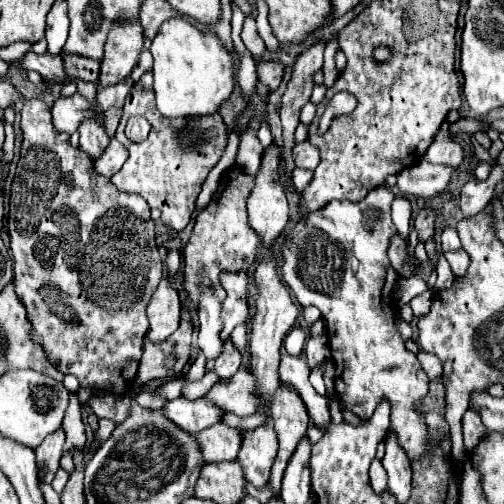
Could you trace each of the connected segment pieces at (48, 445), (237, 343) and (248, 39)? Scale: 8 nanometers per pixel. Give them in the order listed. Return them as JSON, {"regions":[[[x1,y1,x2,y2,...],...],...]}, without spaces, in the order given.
{"regions":[[[56,430,52,432,36,450,36,460,38,460,38,470,40,470,40,480,44,484,50,484,56,470,60,468,60,458,62,458,62,444,64,444,64,432]],[[240,324,240,326,236,326,232,330,230,340,232,340,232,344,234,344,236,350,244,350,244,346,246,346,246,334,248,334,248,326,246,324]],[[246,16,246,20,244,20,244,26,242,26,242,42,244,42,244,46,246,46,254,56,260,56,260,54,266,50,262,38,260,38,258,32,256,32,256,22,254,22,252,16]]]}

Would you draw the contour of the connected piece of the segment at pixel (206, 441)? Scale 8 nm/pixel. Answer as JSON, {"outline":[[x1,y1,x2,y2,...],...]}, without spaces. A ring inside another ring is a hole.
{"outline":[[214,424,196,434,200,450,206,462,222,462,236,460,238,448,242,446,242,436,238,428,230,428,226,424]]}

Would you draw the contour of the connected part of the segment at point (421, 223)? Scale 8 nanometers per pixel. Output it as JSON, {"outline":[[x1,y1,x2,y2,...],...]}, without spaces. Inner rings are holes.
{"outline":[[422,208,414,218,414,228,418,232,418,240,424,242,430,236,434,236,434,224,436,224,436,210,434,208]]}

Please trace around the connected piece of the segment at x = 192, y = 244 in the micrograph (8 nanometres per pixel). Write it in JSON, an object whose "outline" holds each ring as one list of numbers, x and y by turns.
{"outline":[[232,166,222,174,220,186,214,192,210,204,198,214,192,238,184,246,184,264,186,264,184,290,188,292,192,302,196,302,198,294,200,294,198,276,196,276,200,266,206,270,208,278,212,280,212,292,220,302,226,297,226,292,220,284,220,272,222,270,238,272,238,270,248,270,252,266,258,248,238,248,238,242,248,244,254,238,252,232,238,232,238,214,246,214,246,198,250,194,250,190,252,190,250,176,246,176,246,172,242,172,242,168]]}

